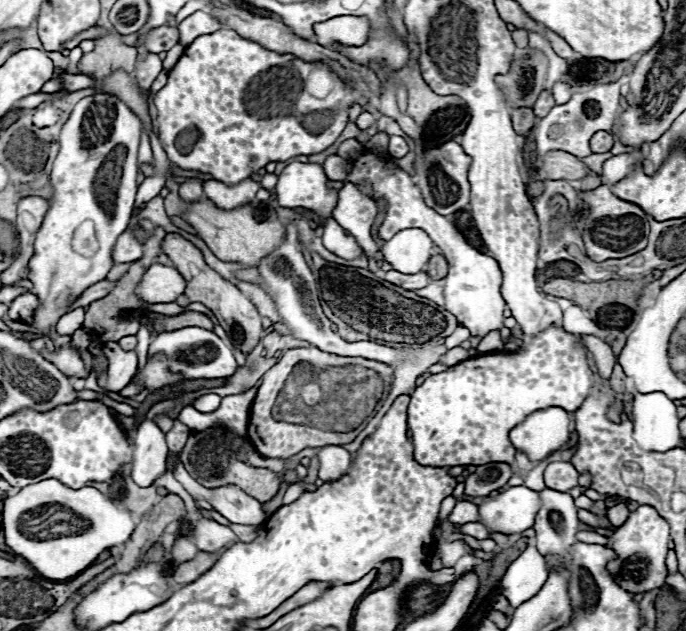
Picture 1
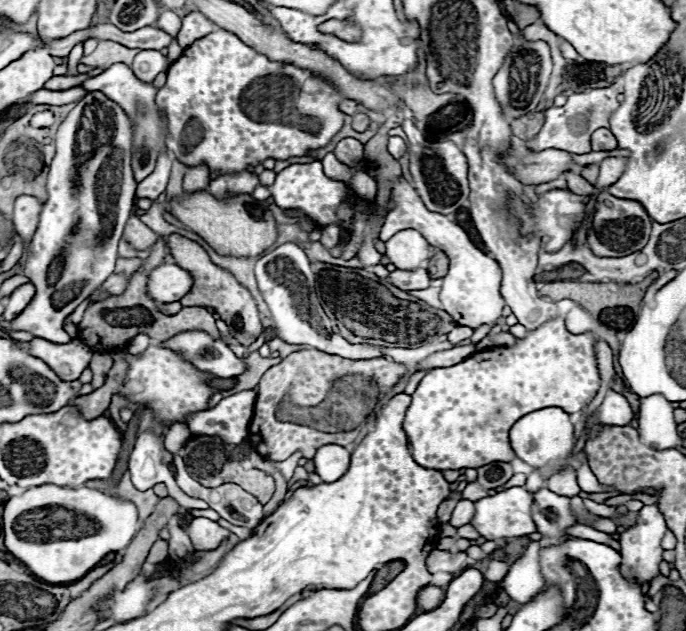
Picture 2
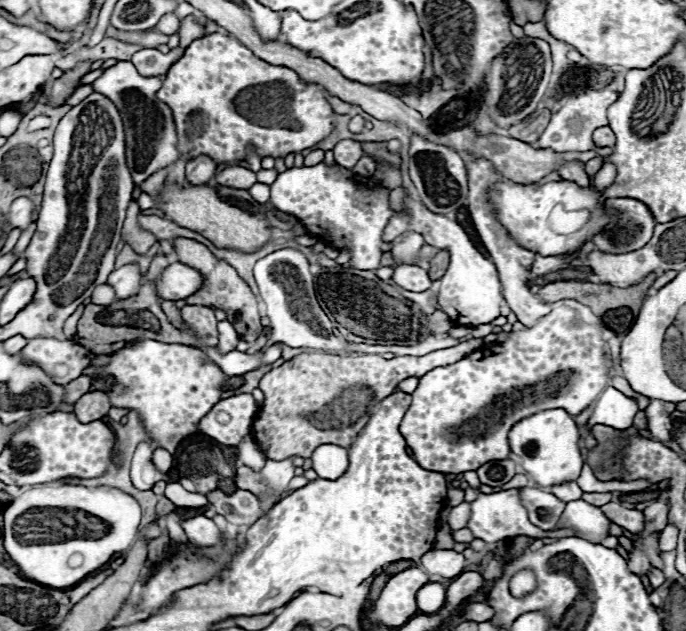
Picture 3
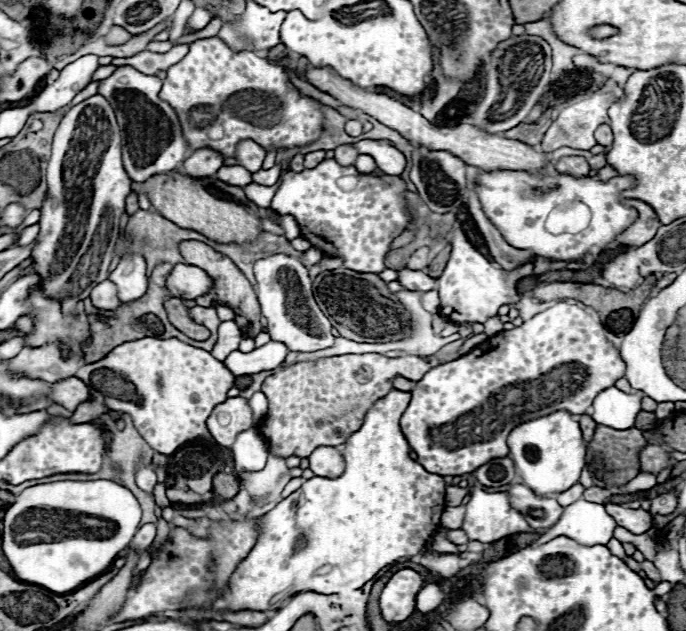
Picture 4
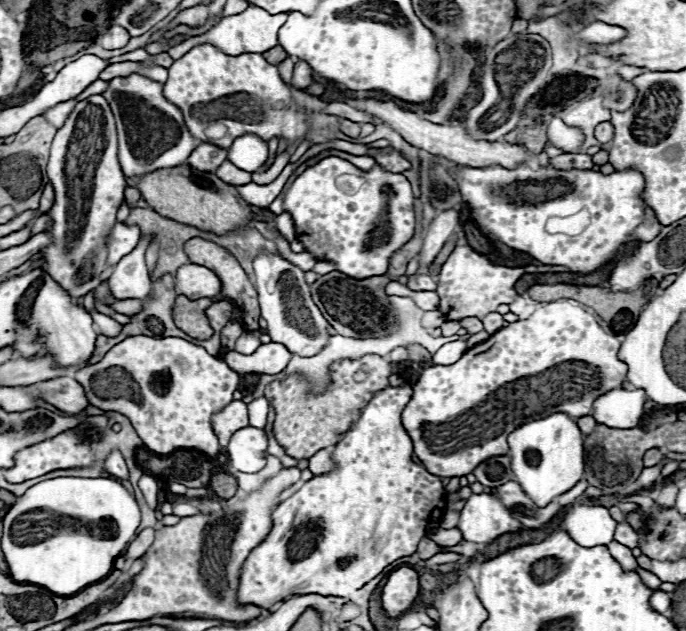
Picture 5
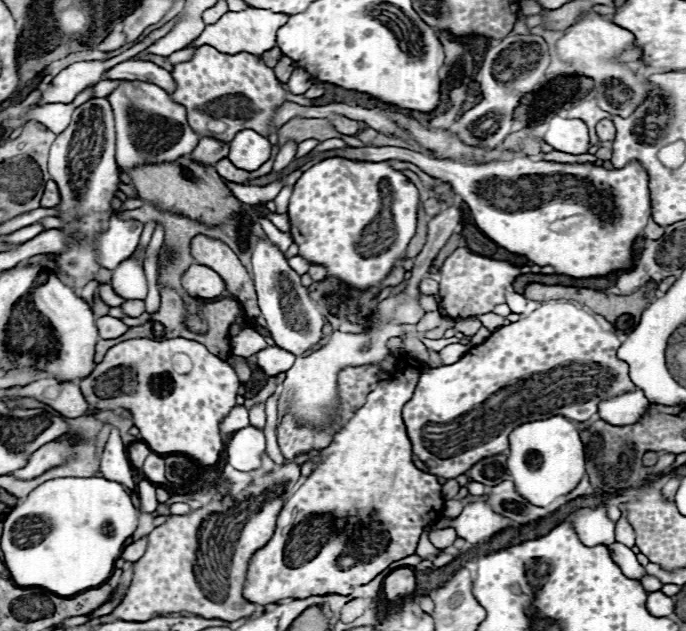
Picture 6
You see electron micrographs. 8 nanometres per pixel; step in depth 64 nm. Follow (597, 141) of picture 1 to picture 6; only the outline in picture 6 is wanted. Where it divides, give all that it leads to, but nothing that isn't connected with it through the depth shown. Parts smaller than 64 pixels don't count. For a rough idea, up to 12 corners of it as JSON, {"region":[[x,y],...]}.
{"region":[[600,120],[596,134],[602,142],[614,140],[612,120]]}

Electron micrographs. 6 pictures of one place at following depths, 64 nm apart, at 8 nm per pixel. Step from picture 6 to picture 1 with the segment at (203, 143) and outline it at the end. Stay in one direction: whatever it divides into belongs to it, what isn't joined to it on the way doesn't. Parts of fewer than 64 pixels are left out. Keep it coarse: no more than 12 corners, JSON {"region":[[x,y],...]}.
{"region":[[198,178],[180,184],[178,194],[192,204],[204,198]]}

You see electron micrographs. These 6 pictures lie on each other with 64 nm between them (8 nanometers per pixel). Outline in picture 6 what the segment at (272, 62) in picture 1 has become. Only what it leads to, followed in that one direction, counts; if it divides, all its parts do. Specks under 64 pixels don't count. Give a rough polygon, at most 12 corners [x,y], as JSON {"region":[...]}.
{"region":[[198,46],[174,64],[190,128],[272,132],[286,90],[260,56]]}

